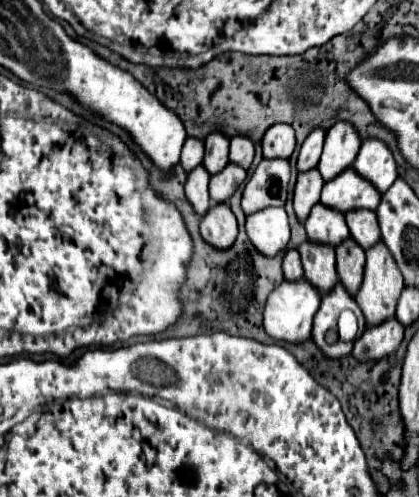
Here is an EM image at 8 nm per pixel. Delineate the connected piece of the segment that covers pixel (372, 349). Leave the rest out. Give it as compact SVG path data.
M389 318L379 326L369 326L361 338L355 340L353 356L361 362L379 360L391 356L403 340L403 326L399 326L397 318Z

